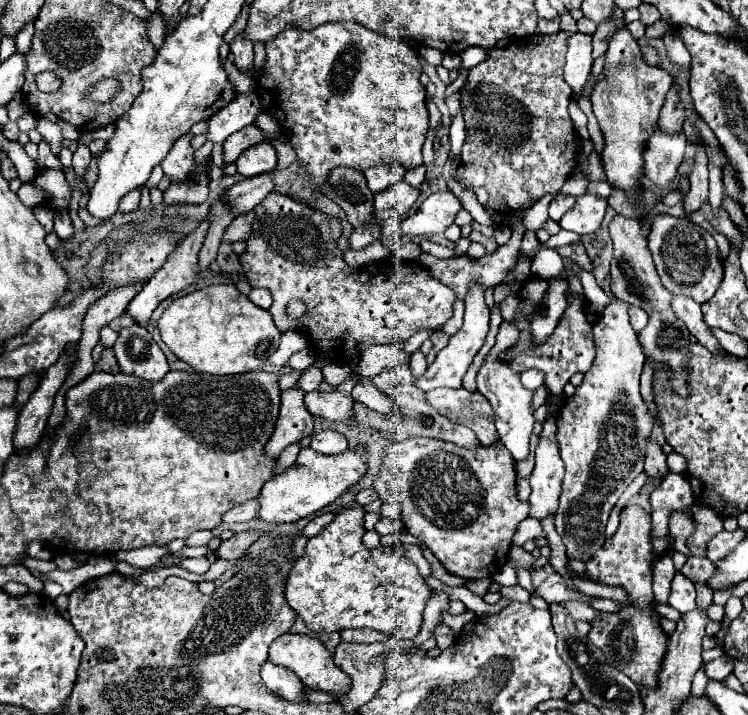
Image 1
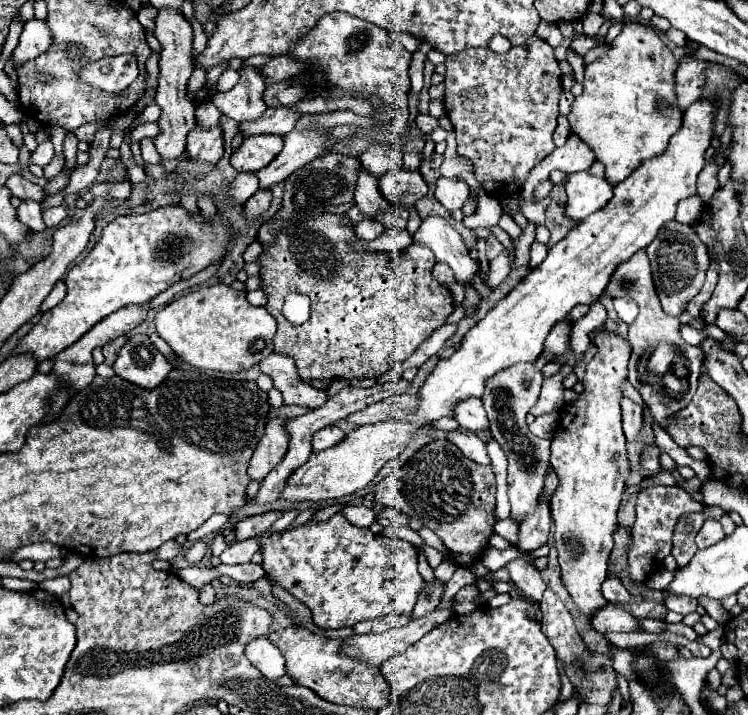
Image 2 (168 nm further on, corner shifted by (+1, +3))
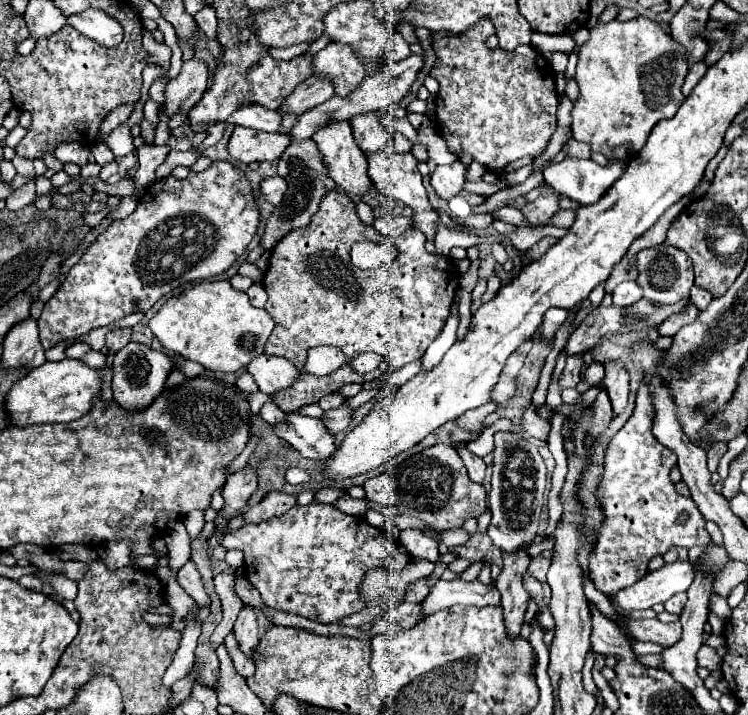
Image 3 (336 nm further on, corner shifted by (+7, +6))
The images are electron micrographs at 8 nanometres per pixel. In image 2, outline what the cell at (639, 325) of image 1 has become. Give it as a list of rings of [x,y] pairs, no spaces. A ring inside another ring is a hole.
[[[629,296],[613,298],[613,306],[615,306],[615,312],[619,314],[619,318],[623,322],[627,322],[627,324],[631,324],[637,318],[637,314],[639,314],[639,306]]]

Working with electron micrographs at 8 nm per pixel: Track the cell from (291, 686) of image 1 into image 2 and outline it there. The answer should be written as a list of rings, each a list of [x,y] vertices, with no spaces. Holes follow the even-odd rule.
[[[267,636],[251,640],[245,646],[245,656],[265,678],[275,680],[285,676],[285,660],[281,652],[269,642]]]

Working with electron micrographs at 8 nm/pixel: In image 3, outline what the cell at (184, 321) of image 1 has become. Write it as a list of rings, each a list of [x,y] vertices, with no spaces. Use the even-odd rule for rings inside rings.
[[[203,281],[171,297],[149,321],[149,327],[165,349],[197,361],[209,371],[229,373],[263,353],[275,323],[265,309],[253,307],[247,293],[233,289],[229,281]]]

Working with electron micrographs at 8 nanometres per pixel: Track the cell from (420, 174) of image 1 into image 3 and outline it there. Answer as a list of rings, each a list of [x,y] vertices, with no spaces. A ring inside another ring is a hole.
[[[391,133],[391,143],[397,153],[409,153],[413,147],[413,143],[407,137],[403,137],[401,133]]]

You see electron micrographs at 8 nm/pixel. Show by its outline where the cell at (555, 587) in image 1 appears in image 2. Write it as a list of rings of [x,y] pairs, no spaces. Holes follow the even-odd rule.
[[[607,578],[603,582],[603,596],[609,600],[609,602],[629,602],[631,600],[631,594],[625,590],[625,586],[617,580],[617,578]]]

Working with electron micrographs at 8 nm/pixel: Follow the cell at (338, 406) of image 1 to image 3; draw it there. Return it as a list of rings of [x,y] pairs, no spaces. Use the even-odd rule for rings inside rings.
[[[257,355],[249,365],[247,371],[255,377],[259,391],[263,393],[277,393],[283,391],[287,387],[293,387],[293,383],[299,377],[299,369],[281,357],[273,357],[273,355]]]

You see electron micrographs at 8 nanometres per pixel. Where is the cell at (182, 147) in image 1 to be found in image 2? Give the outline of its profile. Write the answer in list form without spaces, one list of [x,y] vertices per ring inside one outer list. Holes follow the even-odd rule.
[[[163,8],[159,10],[159,16],[157,16],[155,36],[163,46],[161,56],[159,56],[159,84],[157,84],[157,94],[155,94],[155,102],[161,106],[161,118],[159,118],[161,134],[155,138],[155,146],[161,158],[171,160],[171,158],[181,156],[181,152],[185,150],[185,138],[189,130],[193,130],[197,124],[195,104],[187,100],[187,92],[185,92],[187,80],[193,72],[193,58],[191,58],[193,30],[191,30],[191,24],[179,12]]]

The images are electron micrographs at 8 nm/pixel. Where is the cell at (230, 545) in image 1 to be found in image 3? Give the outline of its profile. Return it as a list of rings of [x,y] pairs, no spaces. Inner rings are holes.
[[[267,493],[261,503],[257,503],[255,507],[251,507],[251,509],[247,509],[243,513],[243,519],[245,519],[245,523],[257,525],[261,521],[269,521],[273,517],[279,517],[279,515],[287,513],[295,503],[297,503],[297,497],[295,495]]]

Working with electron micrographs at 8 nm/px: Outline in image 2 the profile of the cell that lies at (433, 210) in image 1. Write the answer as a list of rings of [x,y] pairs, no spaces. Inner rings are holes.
[[[441,176],[437,180],[437,190],[435,190],[437,200],[445,206],[445,210],[455,212],[463,208],[465,200],[469,198],[469,184],[461,178],[445,178]]]

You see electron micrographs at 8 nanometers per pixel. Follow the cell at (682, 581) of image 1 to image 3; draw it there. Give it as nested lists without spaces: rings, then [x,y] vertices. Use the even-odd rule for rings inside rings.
[[[677,593],[677,595],[673,595],[673,597],[665,603],[665,611],[679,615],[679,613],[683,611],[683,607],[685,607],[685,601],[687,601],[687,595],[685,595],[685,593]]]

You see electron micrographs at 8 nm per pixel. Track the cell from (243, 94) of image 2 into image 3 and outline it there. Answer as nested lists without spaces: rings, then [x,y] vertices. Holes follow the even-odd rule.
[[[243,103],[231,117],[231,125],[241,125],[241,127],[251,127],[257,131],[279,131],[281,127],[281,115],[279,111],[271,111],[261,107],[259,103]]]

